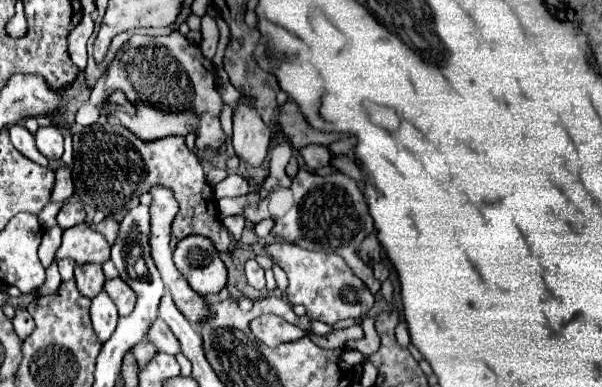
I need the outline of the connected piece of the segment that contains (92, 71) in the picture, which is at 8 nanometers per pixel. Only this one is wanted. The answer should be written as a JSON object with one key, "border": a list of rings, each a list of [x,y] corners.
{"border":[[[94,31],[94,35],[90,37],[90,41],[88,41],[88,67],[86,67],[86,81],[88,81],[88,89],[94,89],[94,83],[98,81],[98,77],[102,77],[104,75],[104,71],[106,71],[106,67],[100,67],[100,65],[96,65],[94,63],[94,59],[92,59],[92,43],[94,43],[94,39],[96,39],[96,33],[98,31]]]}

